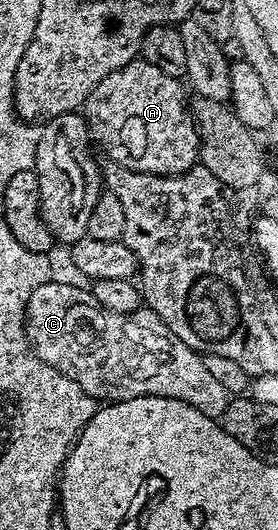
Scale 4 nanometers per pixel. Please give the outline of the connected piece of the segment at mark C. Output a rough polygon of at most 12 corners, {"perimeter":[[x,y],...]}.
{"perimeter":[[56,279],[31,291],[34,355],[98,402],[231,395],[141,315]]}

